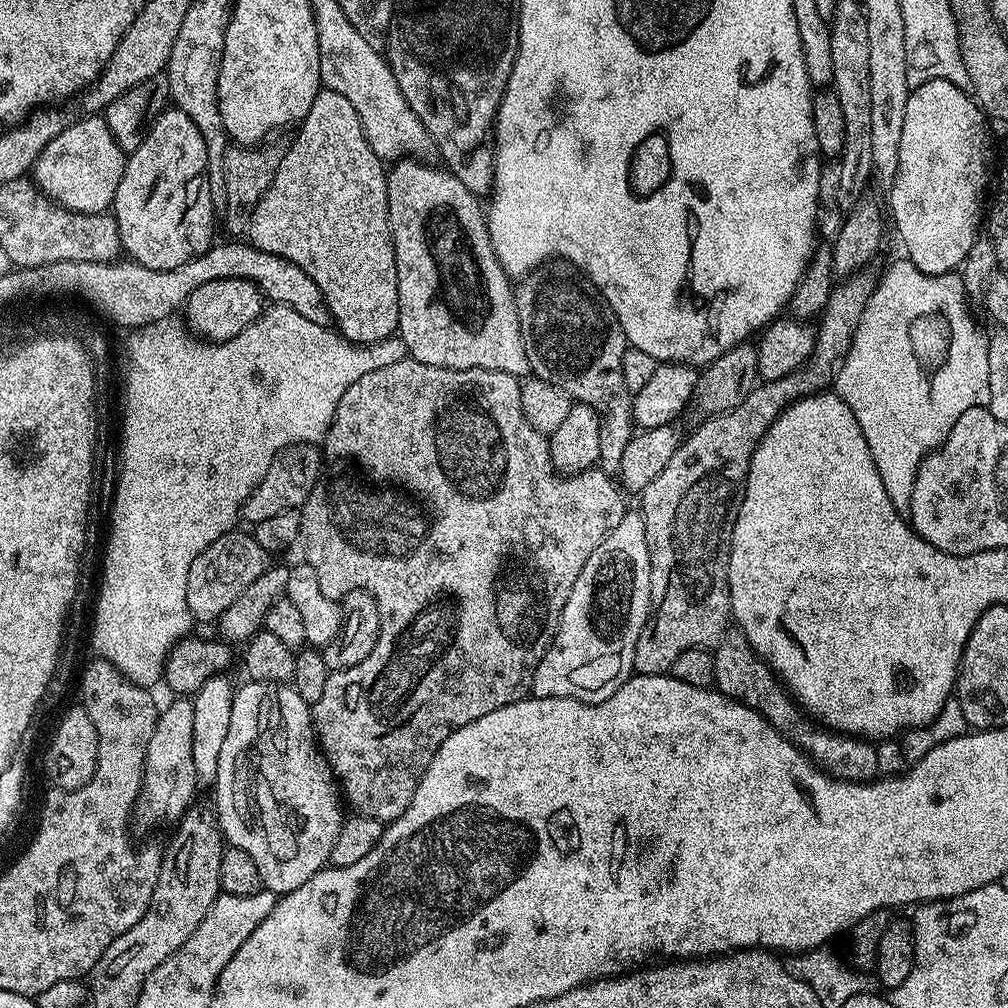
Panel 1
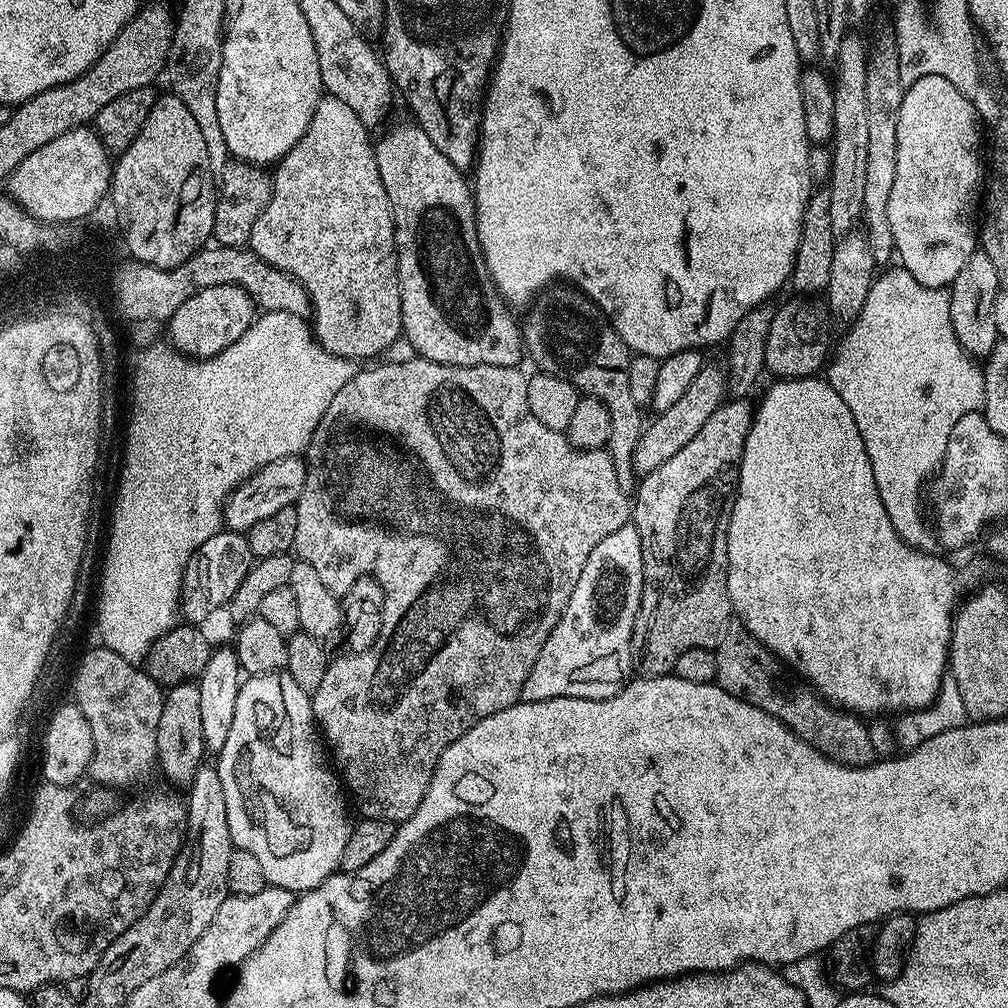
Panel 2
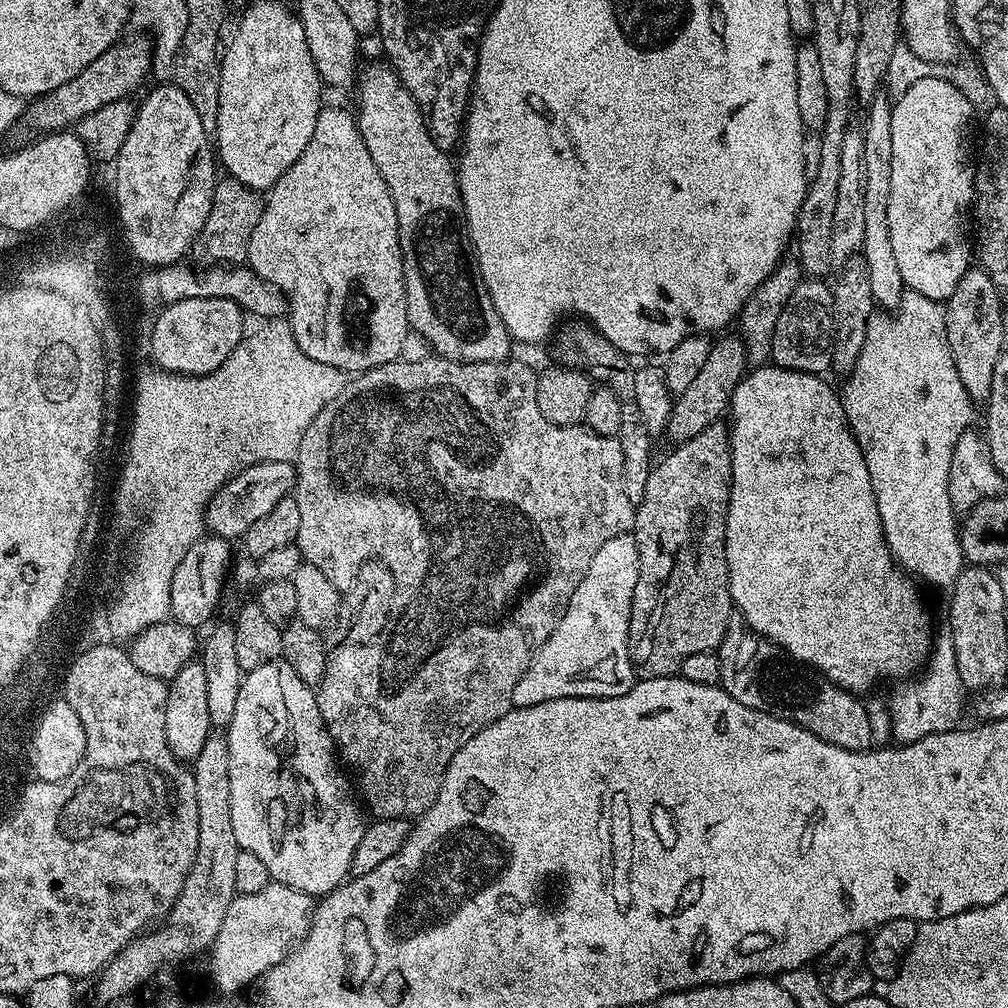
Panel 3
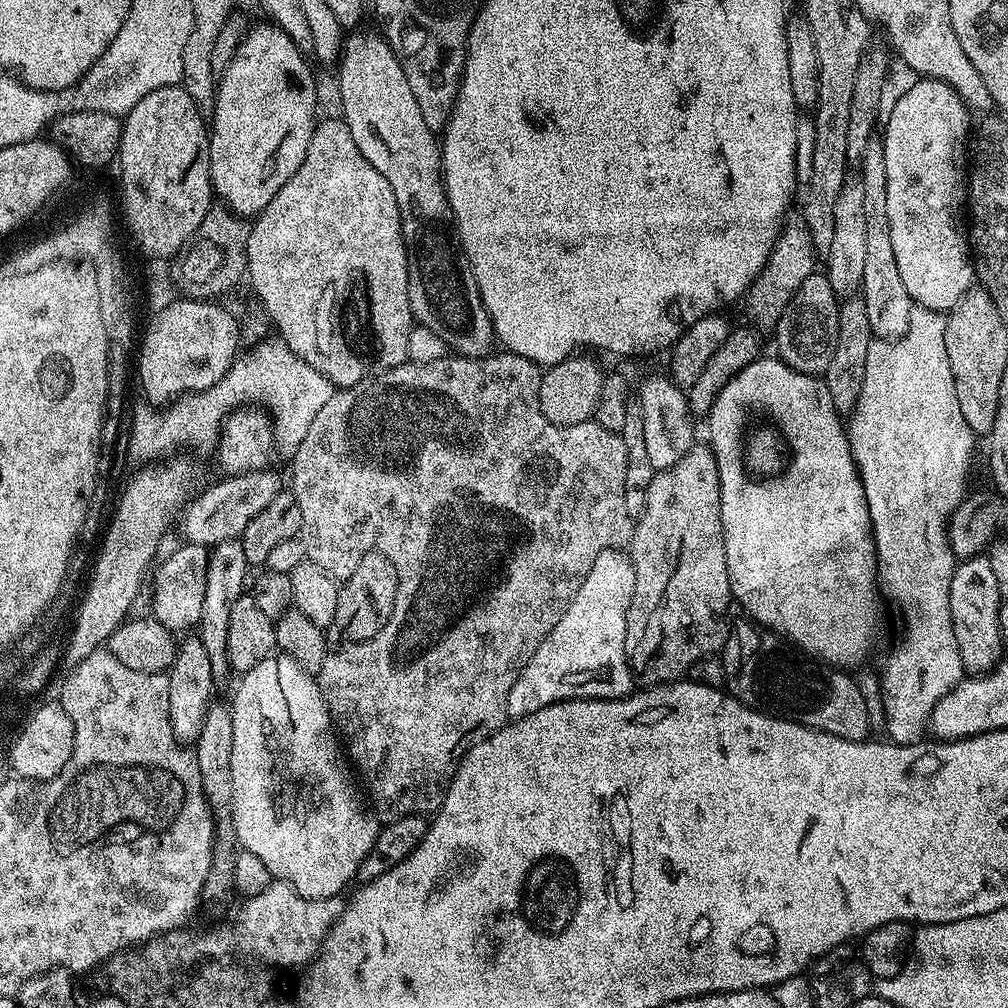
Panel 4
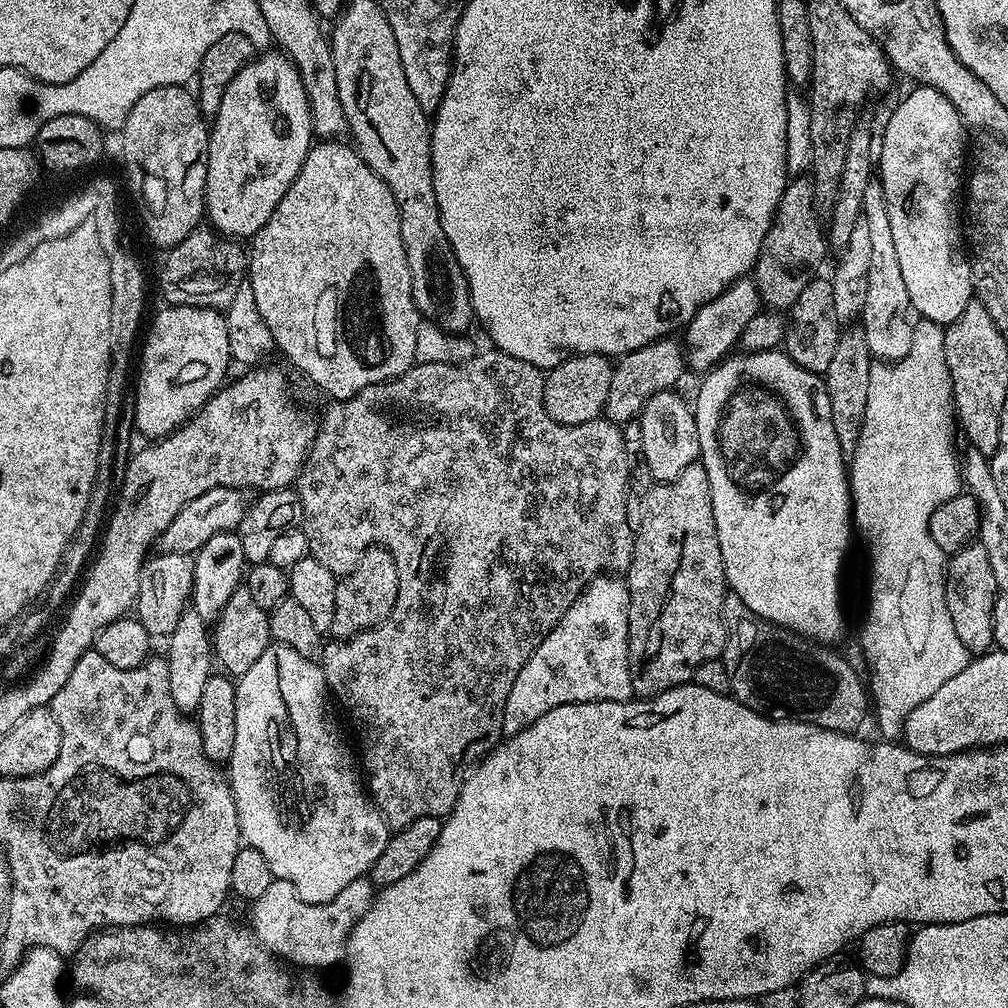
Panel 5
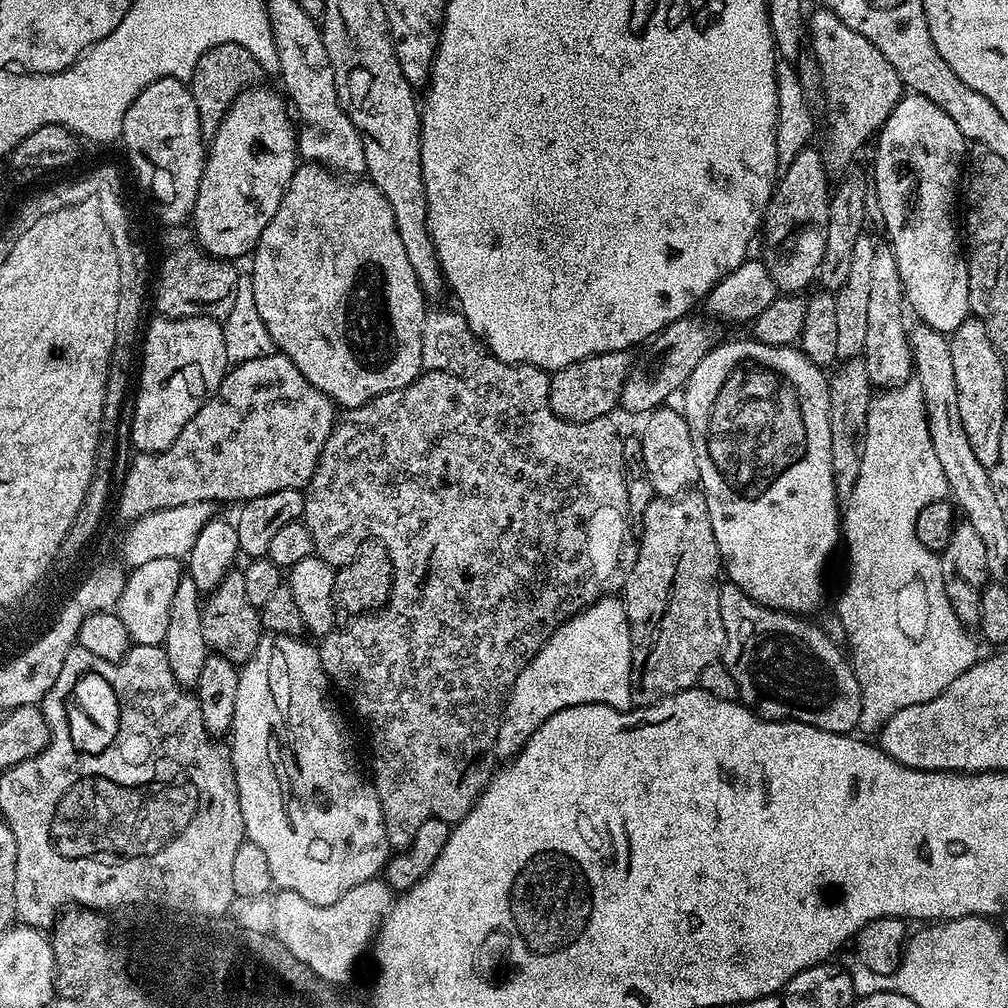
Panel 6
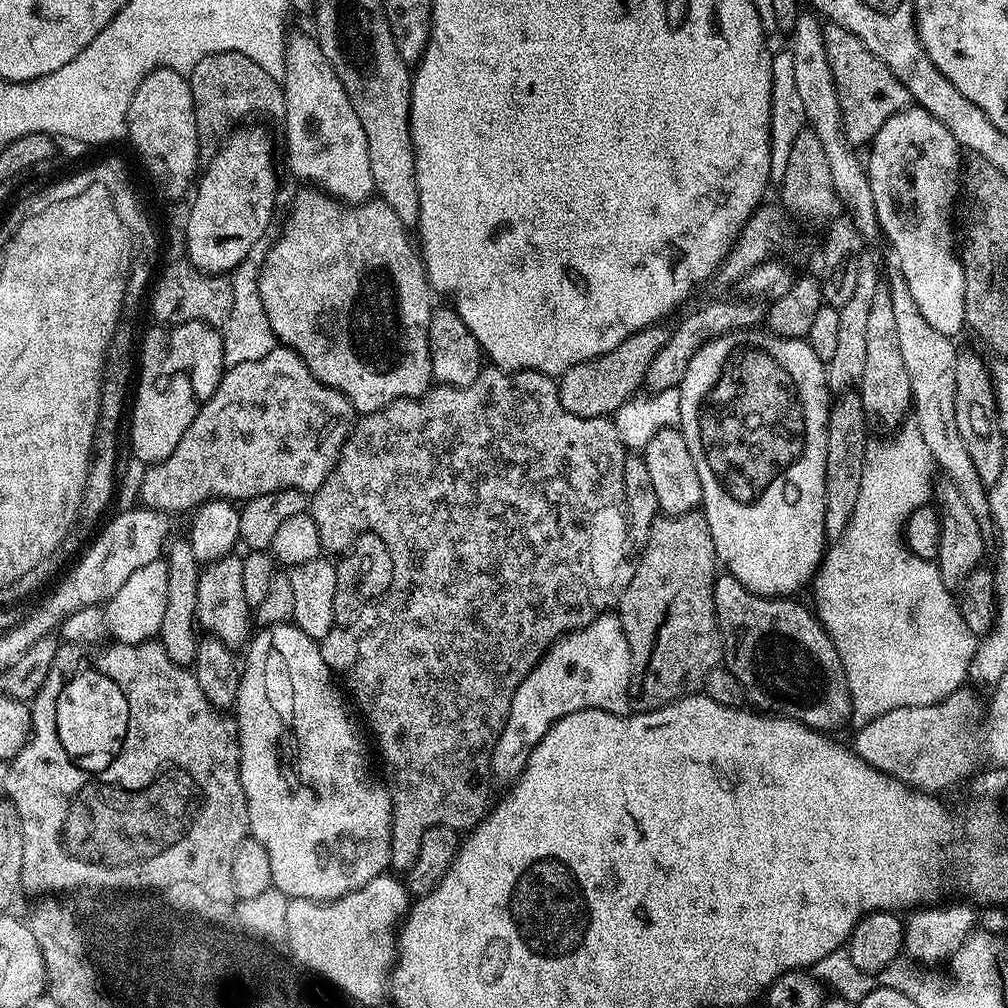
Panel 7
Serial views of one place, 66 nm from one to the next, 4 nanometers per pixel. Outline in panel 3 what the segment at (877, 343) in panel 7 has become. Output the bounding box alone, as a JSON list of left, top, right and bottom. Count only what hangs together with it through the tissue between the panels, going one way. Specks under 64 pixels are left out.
[862,94,906,310]

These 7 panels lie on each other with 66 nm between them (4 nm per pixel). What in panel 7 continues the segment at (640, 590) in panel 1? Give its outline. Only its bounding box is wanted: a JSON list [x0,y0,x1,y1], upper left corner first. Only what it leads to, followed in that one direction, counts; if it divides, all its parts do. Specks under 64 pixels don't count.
[491,614,632,781]

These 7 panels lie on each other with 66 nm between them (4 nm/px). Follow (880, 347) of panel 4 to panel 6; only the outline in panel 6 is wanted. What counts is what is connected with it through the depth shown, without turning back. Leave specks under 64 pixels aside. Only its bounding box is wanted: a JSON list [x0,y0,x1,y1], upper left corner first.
[836,378,978,733]

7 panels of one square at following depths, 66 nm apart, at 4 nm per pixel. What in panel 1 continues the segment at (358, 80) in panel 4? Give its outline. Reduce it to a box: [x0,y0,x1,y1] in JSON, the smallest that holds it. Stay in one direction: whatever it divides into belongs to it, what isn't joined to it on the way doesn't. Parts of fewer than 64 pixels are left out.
[387,158,530,378]

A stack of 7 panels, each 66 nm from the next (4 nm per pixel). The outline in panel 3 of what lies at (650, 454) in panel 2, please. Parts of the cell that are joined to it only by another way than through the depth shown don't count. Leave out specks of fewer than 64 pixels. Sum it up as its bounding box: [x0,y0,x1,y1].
[666,335,749,442]

